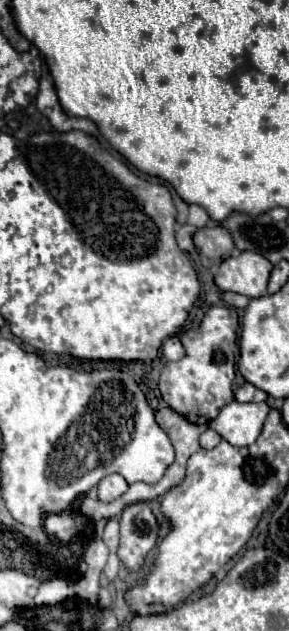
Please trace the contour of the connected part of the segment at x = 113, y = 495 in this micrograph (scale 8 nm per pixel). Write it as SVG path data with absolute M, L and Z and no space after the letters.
M107 475L97 485L97 495L101 501L109 503L127 491L127 481L121 475Z

